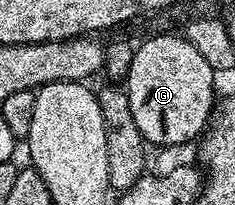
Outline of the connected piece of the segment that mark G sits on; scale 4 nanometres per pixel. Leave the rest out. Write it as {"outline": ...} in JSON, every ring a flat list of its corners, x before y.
{"outline":[[159,34,136,45,125,79,133,120,137,120,144,142,152,147,183,146,190,138,198,139,206,131,217,102,216,71,209,68,193,44,175,34]]}

